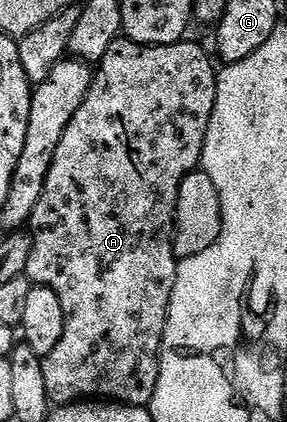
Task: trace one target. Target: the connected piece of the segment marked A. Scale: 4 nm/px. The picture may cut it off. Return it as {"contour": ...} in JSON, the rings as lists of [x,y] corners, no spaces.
{"contour":[[[120,36],[116,42],[109,44],[109,52],[105,52],[105,56],[97,64],[91,87],[81,108],[77,108],[73,120],[69,120],[69,128],[65,128],[65,134],[61,136],[61,144],[57,144],[53,168],[49,168],[49,176],[45,180],[45,192],[41,192],[37,208],[33,208],[29,223],[33,241],[26,277],[36,286],[53,288],[53,292],[57,292],[57,300],[61,300],[61,312],[65,312],[61,340],[53,348],[53,352],[49,352],[49,356],[43,359],[47,401],[55,406],[69,406],[73,402],[84,401],[88,396],[122,402],[125,406],[147,406],[151,401],[151,393],[155,390],[159,375],[159,341],[163,338],[163,320],[167,316],[167,303],[171,301],[177,269],[177,259],[172,247],[168,243],[166,246],[159,237],[172,221],[181,184],[190,174],[196,173],[203,161],[203,145],[215,103],[216,63],[210,53],[207,55],[197,43],[191,41],[174,42],[168,46],[142,46],[126,36]]]}

